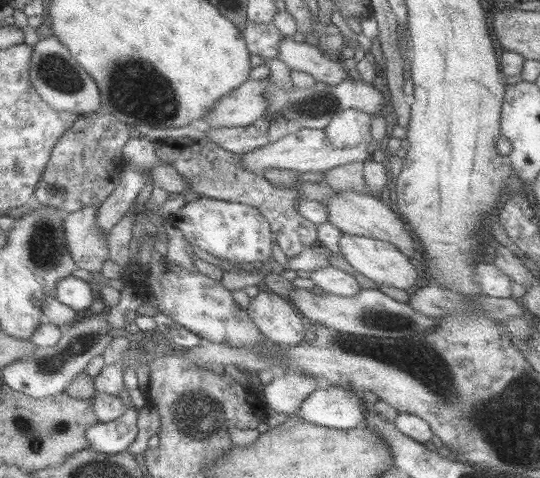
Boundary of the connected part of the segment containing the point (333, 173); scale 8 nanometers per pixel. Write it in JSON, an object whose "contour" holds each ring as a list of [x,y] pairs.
{"contour":[[[351,162],[331,168],[325,173],[327,184],[335,191],[355,191],[371,194],[364,178],[364,162]]]}

